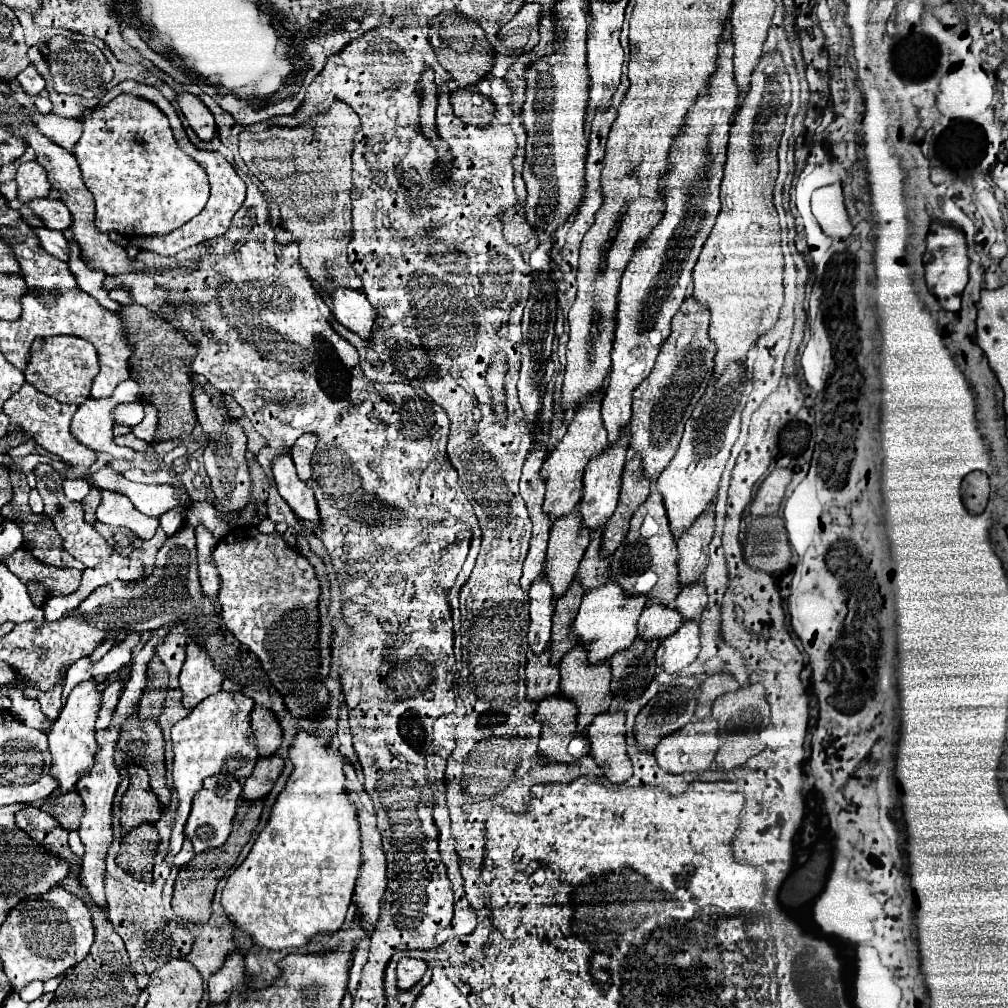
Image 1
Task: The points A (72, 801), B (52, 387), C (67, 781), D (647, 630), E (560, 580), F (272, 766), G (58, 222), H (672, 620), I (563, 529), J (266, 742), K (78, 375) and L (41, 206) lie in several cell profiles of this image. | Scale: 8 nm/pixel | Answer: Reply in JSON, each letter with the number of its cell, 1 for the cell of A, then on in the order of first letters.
{"A":1,"B":2,"C":3,"D":4,"E":5,"F":6,"G":7,"H":4,"I":5,"J":8,"K":2,"L":7}

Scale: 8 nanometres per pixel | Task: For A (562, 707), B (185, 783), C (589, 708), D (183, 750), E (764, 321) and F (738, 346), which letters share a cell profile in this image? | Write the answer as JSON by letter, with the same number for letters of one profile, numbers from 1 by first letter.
{"A":1,"B":2,"C":3,"D":2,"E":4,"F":4}

